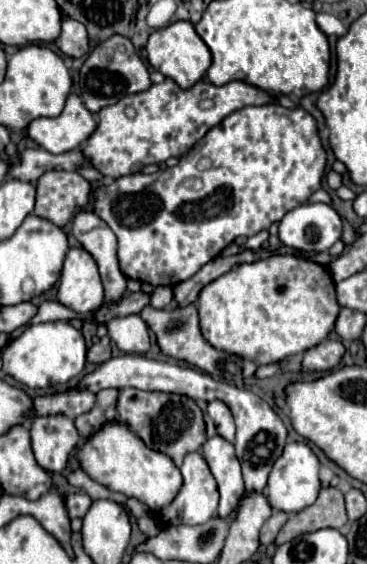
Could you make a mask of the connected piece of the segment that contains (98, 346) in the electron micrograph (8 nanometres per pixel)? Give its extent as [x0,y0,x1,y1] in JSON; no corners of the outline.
[86,337,112,365]

